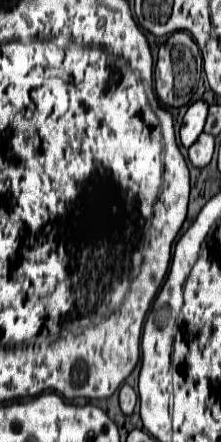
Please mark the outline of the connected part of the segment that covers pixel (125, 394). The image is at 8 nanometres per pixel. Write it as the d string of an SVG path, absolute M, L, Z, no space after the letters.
M123 385L119 389L119 403L121 403L121 411L125 415L131 415L135 409L135 403L137 403L137 393L129 385Z

